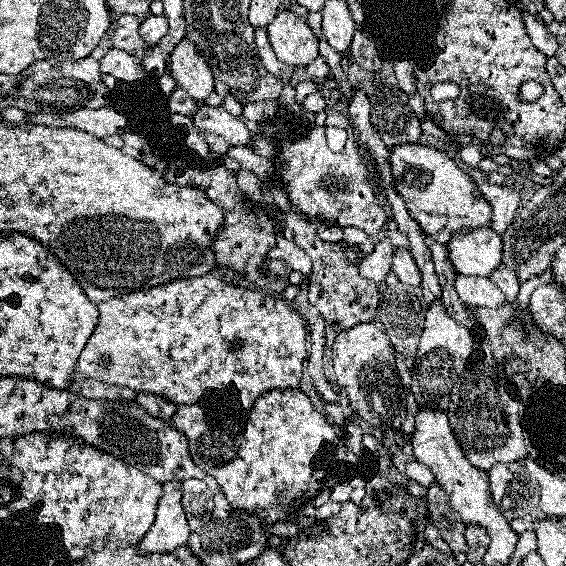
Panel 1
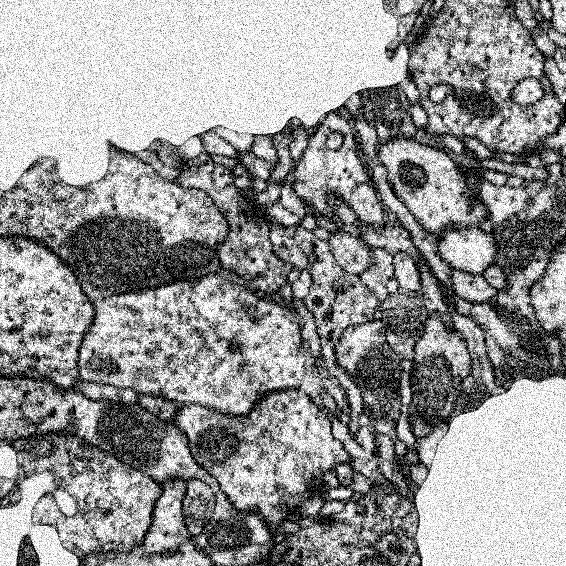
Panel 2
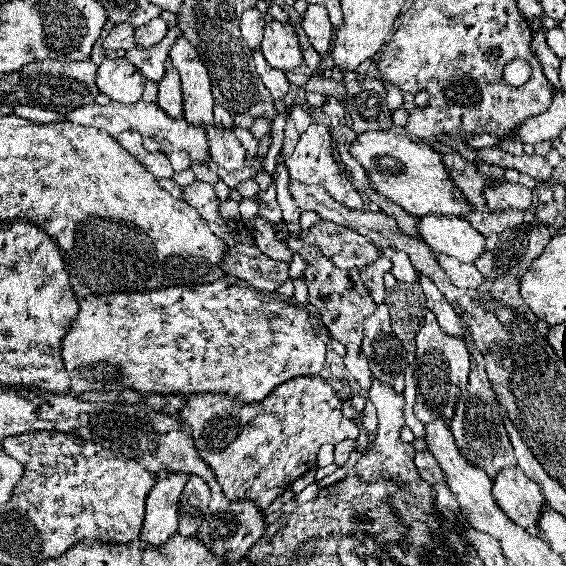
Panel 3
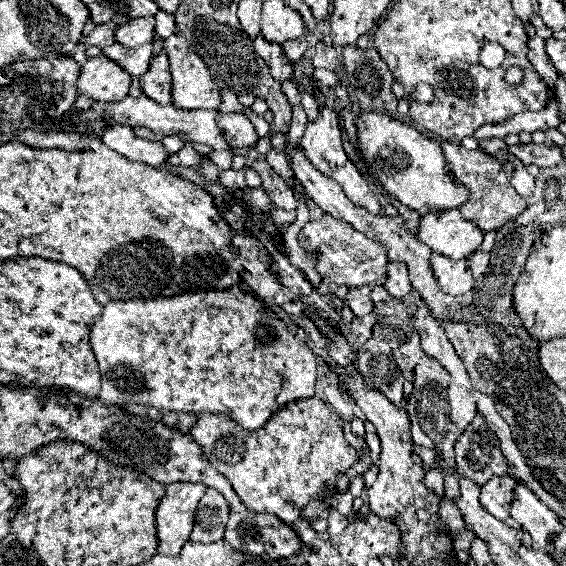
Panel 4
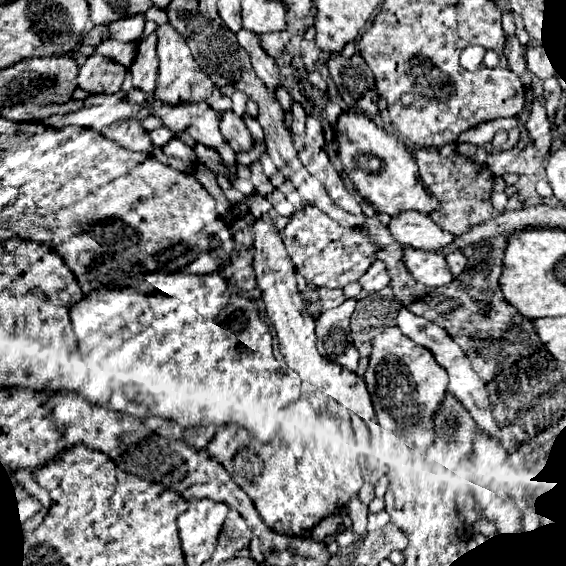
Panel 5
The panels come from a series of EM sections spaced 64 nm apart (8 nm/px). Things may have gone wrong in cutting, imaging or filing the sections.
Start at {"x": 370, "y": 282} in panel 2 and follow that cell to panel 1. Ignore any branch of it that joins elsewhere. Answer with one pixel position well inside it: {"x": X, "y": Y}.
{"x": 375, "y": 268}

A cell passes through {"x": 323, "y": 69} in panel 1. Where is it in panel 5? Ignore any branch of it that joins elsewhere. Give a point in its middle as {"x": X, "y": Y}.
{"x": 273, "y": 44}

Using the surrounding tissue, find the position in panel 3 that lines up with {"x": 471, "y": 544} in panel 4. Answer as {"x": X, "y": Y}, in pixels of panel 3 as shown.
{"x": 479, "y": 544}

